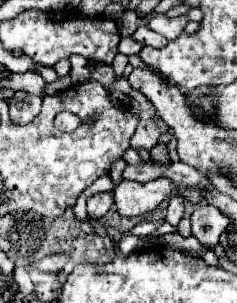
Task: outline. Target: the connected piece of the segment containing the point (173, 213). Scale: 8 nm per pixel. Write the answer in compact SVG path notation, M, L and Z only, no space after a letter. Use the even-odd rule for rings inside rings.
M173 194L173 196L169 198L169 208L167 208L165 220L167 220L169 224L177 226L179 220L181 220L181 216L183 216L183 196L181 196L181 194Z

